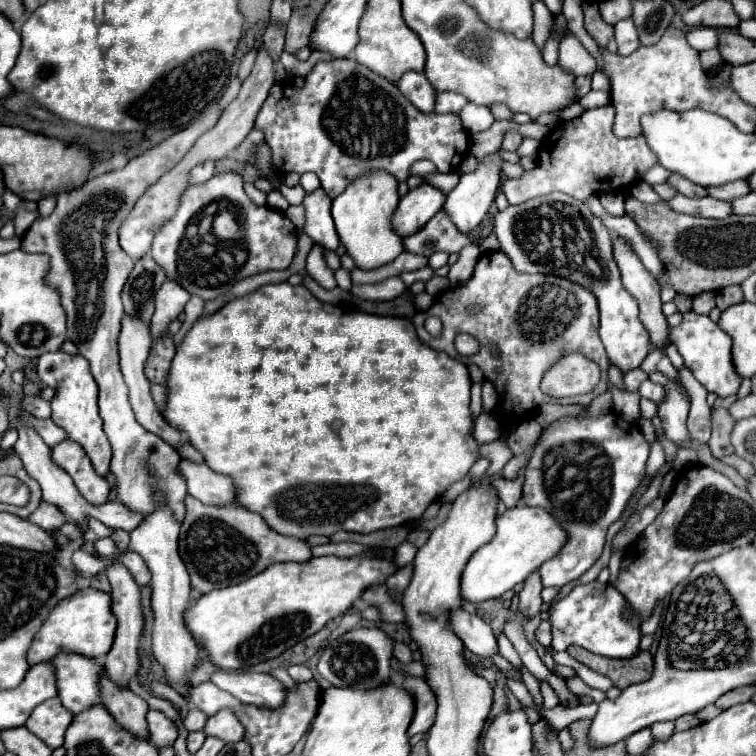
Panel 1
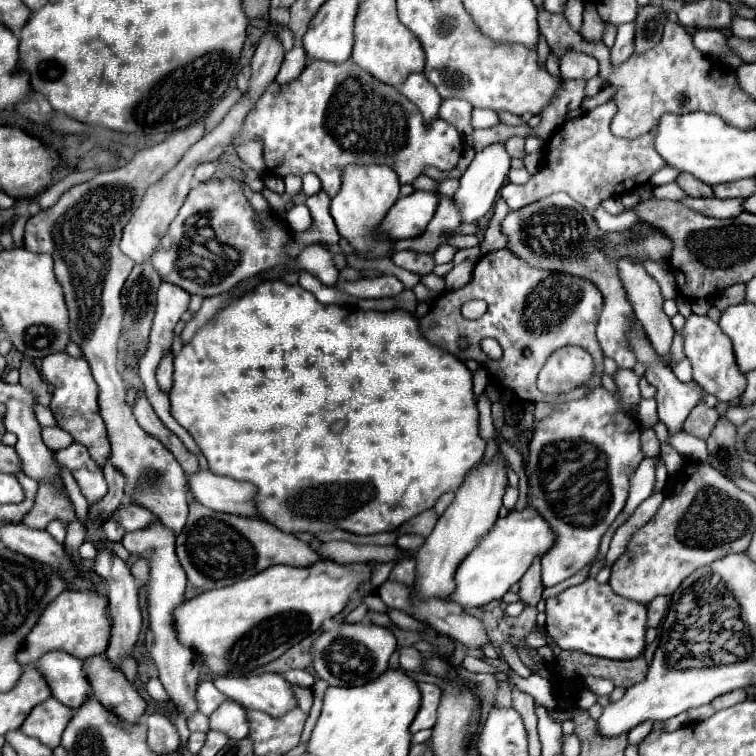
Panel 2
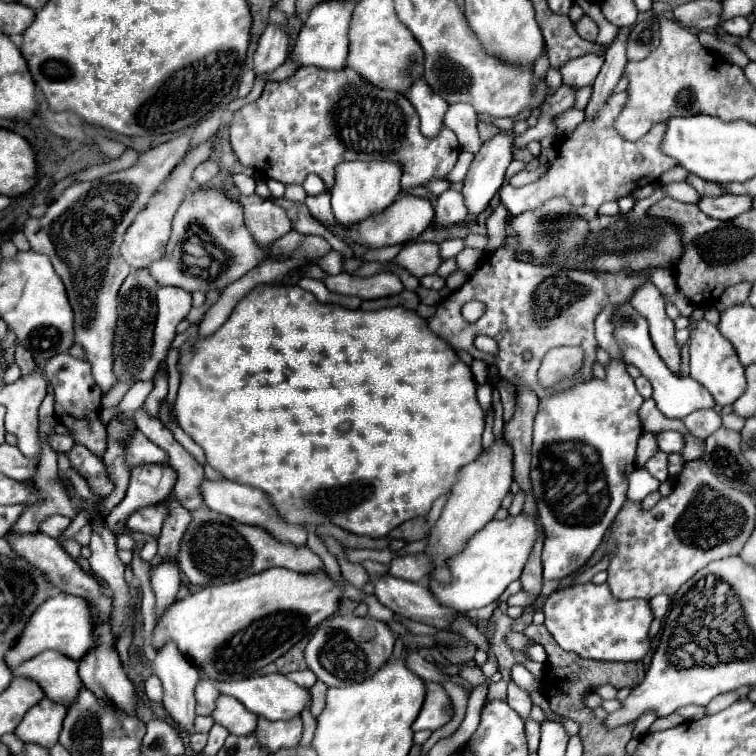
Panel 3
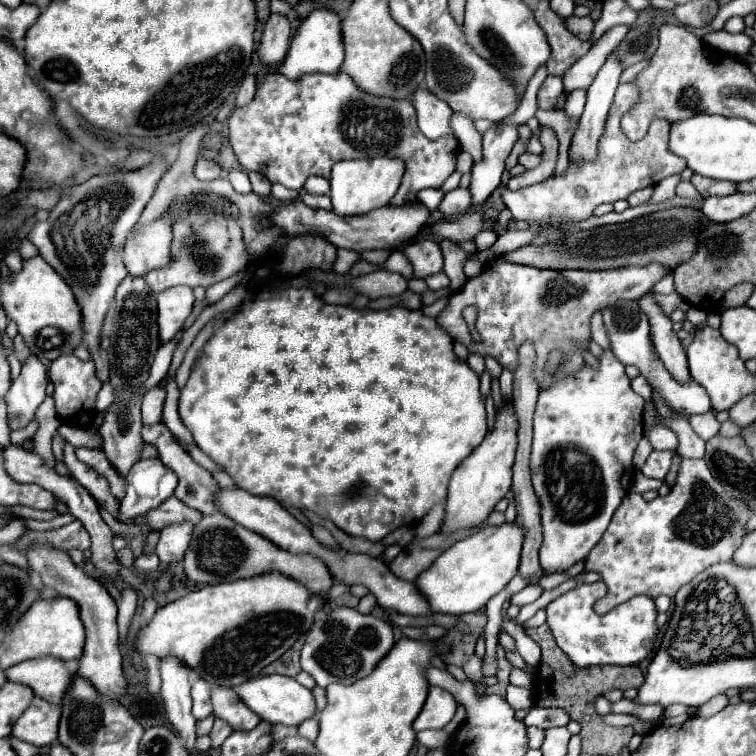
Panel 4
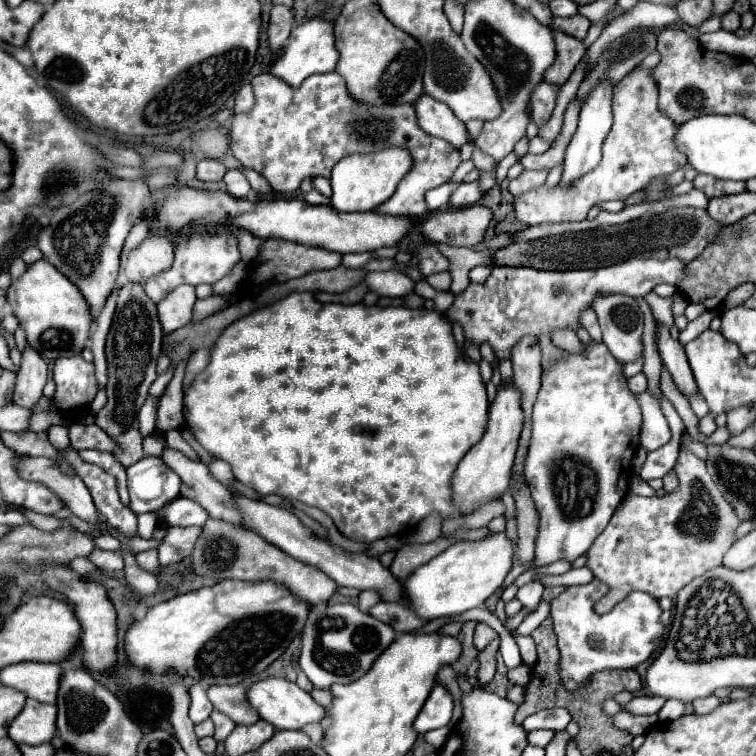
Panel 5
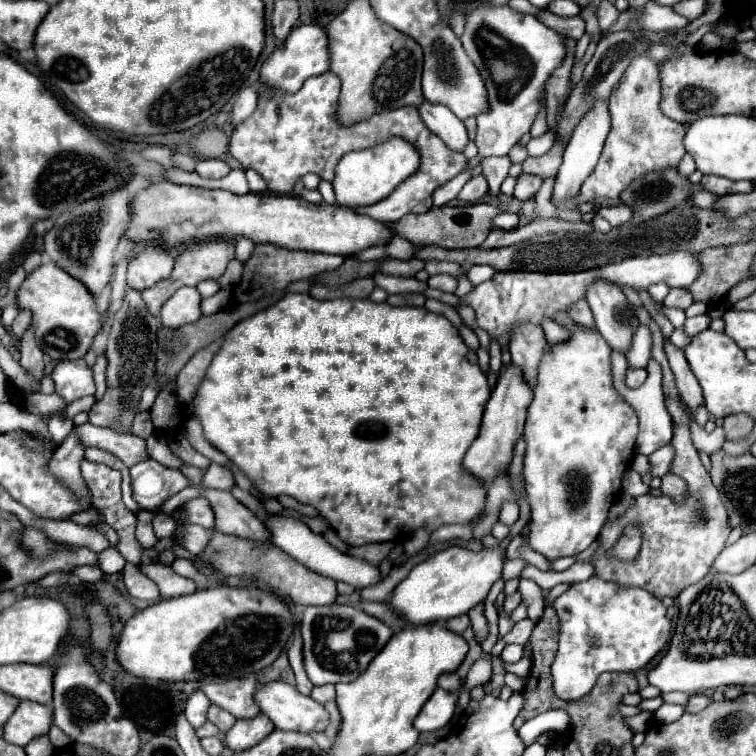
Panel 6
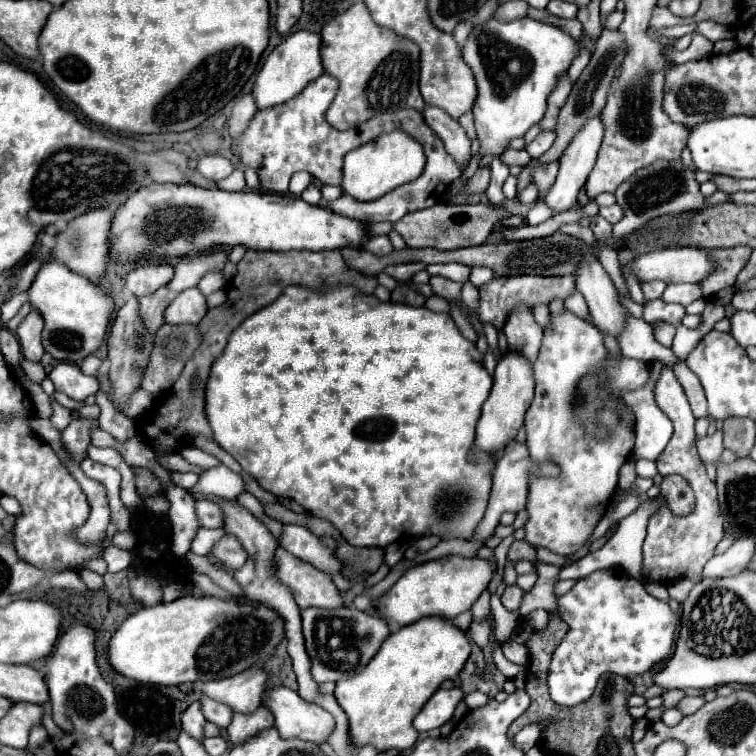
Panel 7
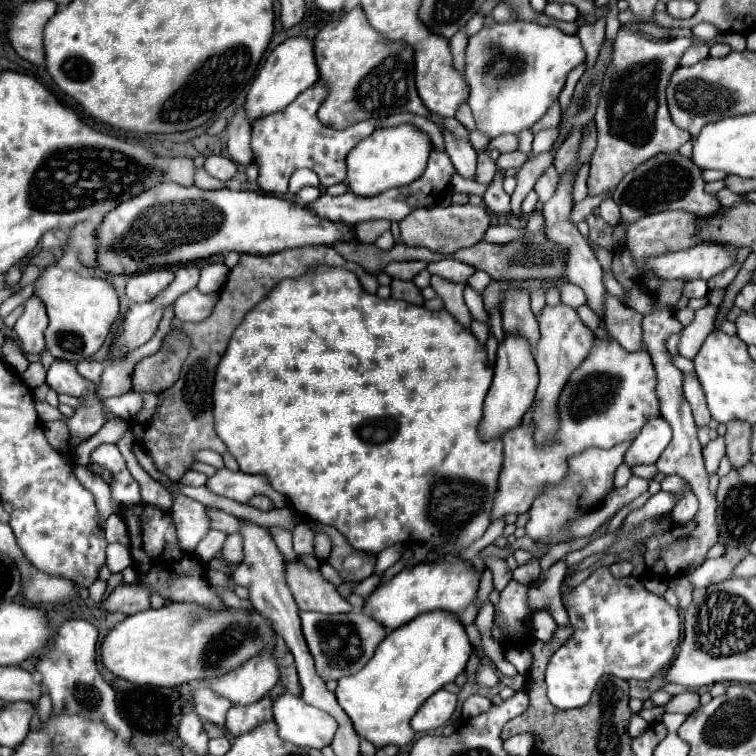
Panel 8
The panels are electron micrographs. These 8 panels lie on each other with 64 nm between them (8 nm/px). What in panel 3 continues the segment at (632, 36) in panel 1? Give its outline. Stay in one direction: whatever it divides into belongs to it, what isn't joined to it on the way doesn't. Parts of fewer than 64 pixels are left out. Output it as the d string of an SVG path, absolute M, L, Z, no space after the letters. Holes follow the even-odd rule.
M622 28L616 42L608 48L606 52L606 62L600 70L600 74L596 76L594 84L592 84L592 98L586 106L586 120L592 120L596 118L596 114L604 108L604 104L610 100L612 96L612 90L616 88L620 76L624 74L624 64L628 62L626 60L626 50L624 50L624 44L626 44L626 36L628 36L630 28Z

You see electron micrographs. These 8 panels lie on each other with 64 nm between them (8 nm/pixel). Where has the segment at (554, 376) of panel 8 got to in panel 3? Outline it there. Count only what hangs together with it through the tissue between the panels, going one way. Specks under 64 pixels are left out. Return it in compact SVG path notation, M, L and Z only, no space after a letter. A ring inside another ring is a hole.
M612 358L604 370L606 370L606 378L590 378L584 382L576 382L566 390L542 398L534 420L530 476L532 476L534 496L538 502L540 524L546 534L544 550L542 550L544 580L566 578L572 570L586 564L586 560L600 546L610 522L622 508L628 490L628 476L636 468L634 466L636 444L640 434L644 432L638 412L644 398L638 394L634 380L626 374L624 362Z

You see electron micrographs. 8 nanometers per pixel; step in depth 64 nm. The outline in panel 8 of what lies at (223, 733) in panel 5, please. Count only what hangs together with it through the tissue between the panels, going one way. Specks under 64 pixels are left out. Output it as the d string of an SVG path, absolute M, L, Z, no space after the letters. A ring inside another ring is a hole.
M202 682L200 688L194 688L192 698L194 698L194 710L202 720L224 726L226 712L232 706L232 702L228 698L224 698L224 696L218 696L210 688L210 682Z

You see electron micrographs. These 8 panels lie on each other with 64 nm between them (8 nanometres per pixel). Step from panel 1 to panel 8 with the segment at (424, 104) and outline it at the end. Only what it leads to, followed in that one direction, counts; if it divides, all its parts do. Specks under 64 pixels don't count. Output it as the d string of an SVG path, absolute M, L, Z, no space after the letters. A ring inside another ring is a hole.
M442 128L442 132L444 132L444 142L446 142L446 154L450 156L456 172L462 178L474 180L476 178L476 150L472 148L470 142L454 138L448 130Z

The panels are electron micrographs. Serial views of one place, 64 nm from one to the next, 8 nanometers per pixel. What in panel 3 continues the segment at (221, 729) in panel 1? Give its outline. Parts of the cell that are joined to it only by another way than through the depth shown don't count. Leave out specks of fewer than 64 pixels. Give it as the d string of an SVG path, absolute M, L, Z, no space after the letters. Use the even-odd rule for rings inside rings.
M226 694L218 696L212 718L214 718L214 722L228 728L230 734L236 734L236 736L254 732L256 724L258 724L258 716L254 712L248 712L244 708L244 704L240 704L236 698L226 696Z

